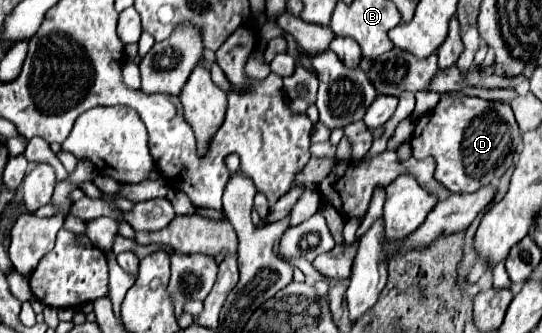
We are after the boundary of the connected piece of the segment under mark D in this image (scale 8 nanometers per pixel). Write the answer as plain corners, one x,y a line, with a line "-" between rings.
444,93
436,109
418,119
410,145
416,159
424,159
428,155
434,157
434,175
450,193
474,193
492,183
494,177
502,177
502,173
506,173
514,161
518,141
520,129
506,103

